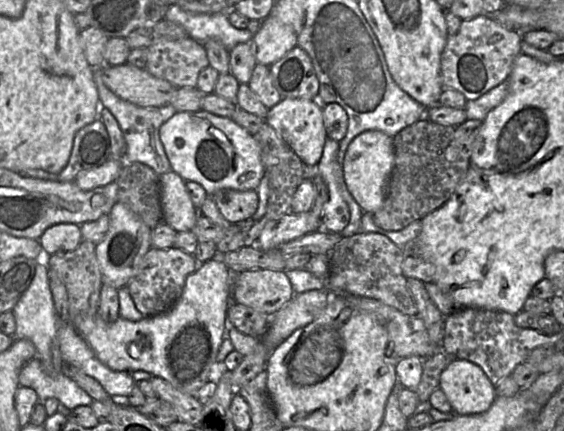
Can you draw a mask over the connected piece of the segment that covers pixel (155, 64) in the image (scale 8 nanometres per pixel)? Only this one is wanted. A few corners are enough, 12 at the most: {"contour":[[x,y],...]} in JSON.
{"contour":[[190,36],[147,48],[145,69],[176,88],[209,66]]}

